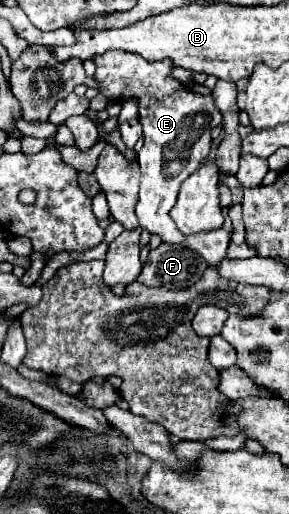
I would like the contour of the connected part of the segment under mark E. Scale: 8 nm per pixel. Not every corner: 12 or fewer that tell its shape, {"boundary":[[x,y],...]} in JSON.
{"boundary":[[94,58],[100,92],[138,98],[136,216],[166,244],[226,256],[224,228],[184,236],[170,210],[208,156],[222,114],[170,62]]}

